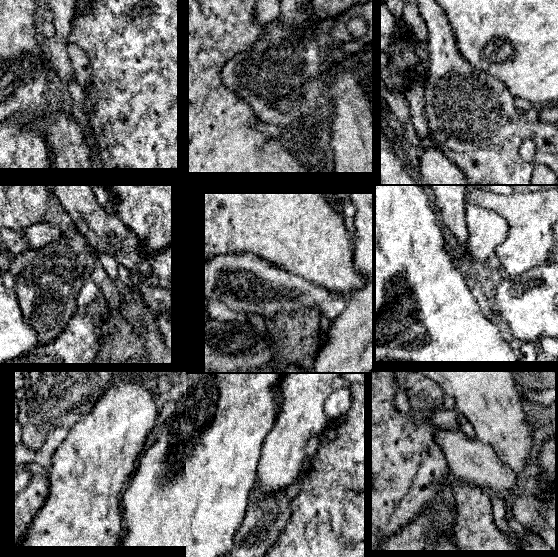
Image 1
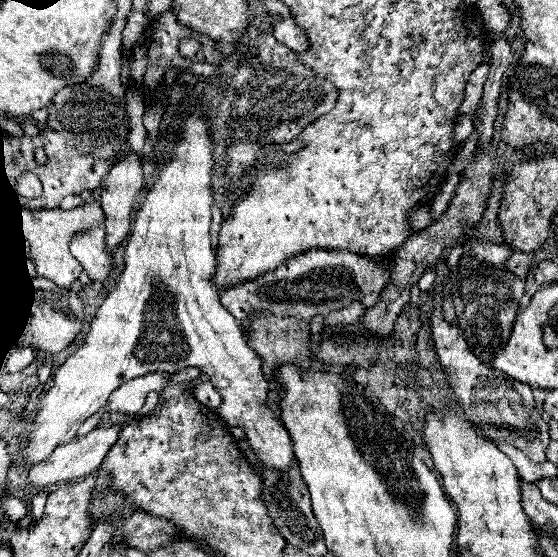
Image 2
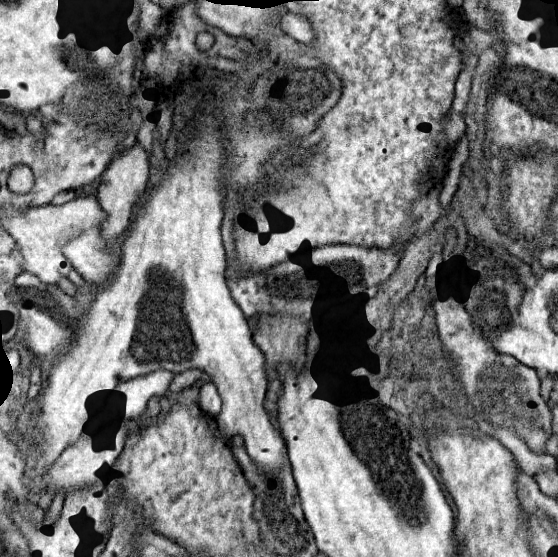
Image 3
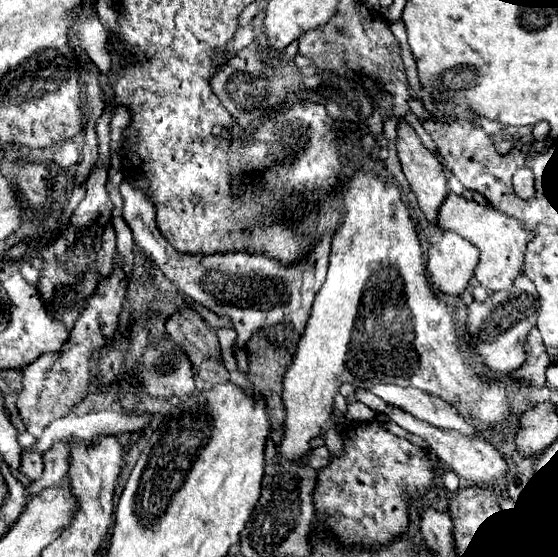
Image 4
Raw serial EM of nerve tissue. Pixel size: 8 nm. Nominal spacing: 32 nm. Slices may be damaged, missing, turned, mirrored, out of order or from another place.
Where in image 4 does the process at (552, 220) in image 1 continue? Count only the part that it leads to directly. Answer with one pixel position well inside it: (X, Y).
(500, 239)

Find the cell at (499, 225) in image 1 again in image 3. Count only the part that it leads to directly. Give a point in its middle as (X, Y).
(86, 253)

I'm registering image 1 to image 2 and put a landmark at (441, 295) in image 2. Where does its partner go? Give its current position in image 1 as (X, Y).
(94, 274)

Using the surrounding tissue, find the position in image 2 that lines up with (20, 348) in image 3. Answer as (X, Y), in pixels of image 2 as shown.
(34, 349)

